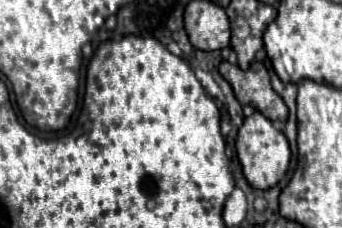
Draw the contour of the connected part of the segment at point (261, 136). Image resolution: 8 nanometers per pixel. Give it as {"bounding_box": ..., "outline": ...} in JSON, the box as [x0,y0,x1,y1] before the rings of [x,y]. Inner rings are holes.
{"bounding_box":[235,110,291,190],"outline":[[[257,110],[243,120],[243,124],[237,132],[237,138],[235,138],[235,148],[237,148],[237,156],[243,166],[243,174],[245,174],[247,182],[257,190],[267,190],[267,188],[275,186],[289,168],[291,150],[289,150],[287,138],[283,136],[283,132],[275,130],[271,120],[265,118]]]}

